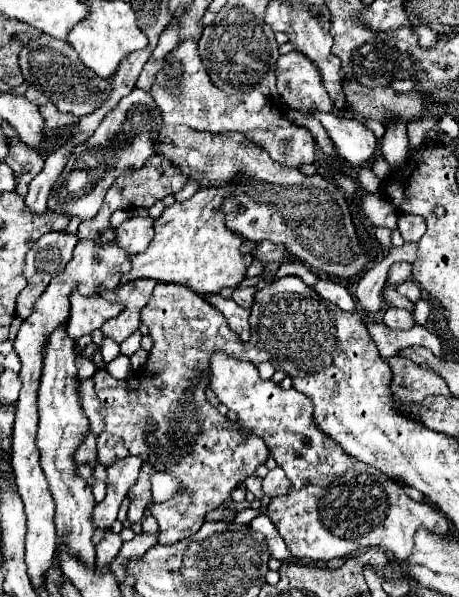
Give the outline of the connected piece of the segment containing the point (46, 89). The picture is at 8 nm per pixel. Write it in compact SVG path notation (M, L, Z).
M40 36L36 40L30 40L18 56L18 64L22 70L22 76L26 84L40 90L60 112L68 112L72 116L86 116L92 114L104 100L108 100L110 94L110 78L98 78L90 68L86 68L78 54L74 54L74 48L68 46L68 42Z

